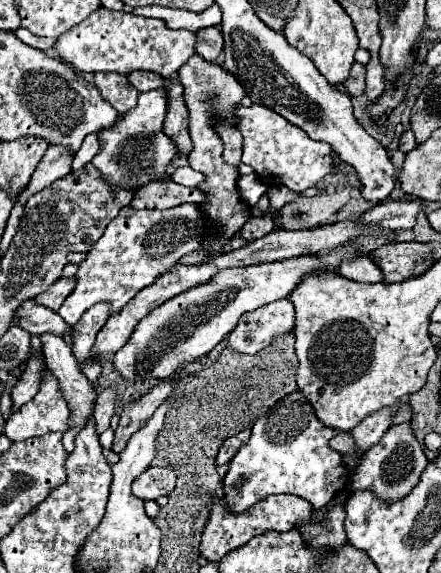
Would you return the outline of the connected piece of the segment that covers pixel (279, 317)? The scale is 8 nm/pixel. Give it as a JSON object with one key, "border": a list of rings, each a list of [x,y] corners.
{"border":[[[280,299],[244,313],[236,329],[228,335],[228,349],[254,355],[268,347],[276,337],[292,333],[294,327],[294,305],[290,299]]]}

